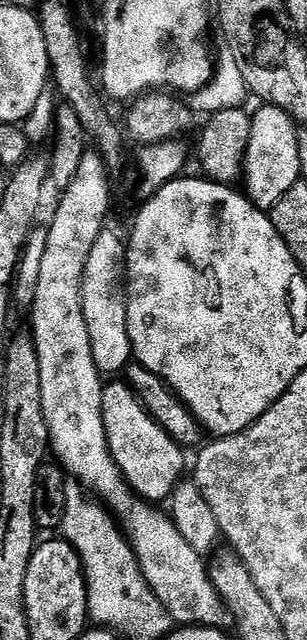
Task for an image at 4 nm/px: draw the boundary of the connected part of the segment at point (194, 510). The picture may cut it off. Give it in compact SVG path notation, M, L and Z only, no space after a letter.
M126 390L124 394L125 399L120 399L117 395L104 396L103 429L107 433L111 457L140 498L157 505L162 502L160 499L164 495L175 490L171 495L170 518L196 552L202 557L210 554L218 546L217 539L219 543L221 537L218 521L194 480L189 479L177 486L181 479L181 470L185 467L185 455L181 452L184 450L145 413L145 407L137 400L133 391Z

